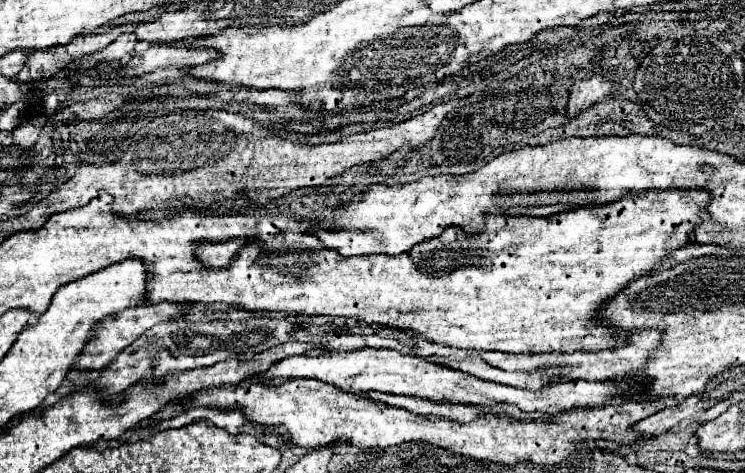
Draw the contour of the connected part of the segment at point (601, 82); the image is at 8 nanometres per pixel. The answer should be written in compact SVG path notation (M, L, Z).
M595 75L585 81L575 81L571 89L571 97L569 97L569 117L579 115L583 109L603 99L611 91L613 91L613 83L607 83L603 75Z

